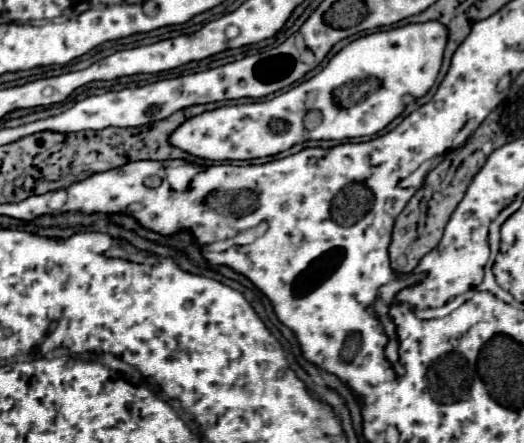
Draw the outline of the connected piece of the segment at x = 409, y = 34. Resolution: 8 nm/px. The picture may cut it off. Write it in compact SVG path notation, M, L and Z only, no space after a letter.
M429 20L423 24L407 24L407 26L361 36L351 44L347 44L343 50L339 50L319 74L301 82L299 86L293 86L291 90L265 102L221 106L197 114L171 132L169 144L191 156L223 162L223 160L253 160L253 158L275 156L307 140L345 140L345 138L373 136L403 112L405 94L421 98L429 92L429 88L435 84L435 78L439 74L447 38L449 38L449 30L437 20Z

